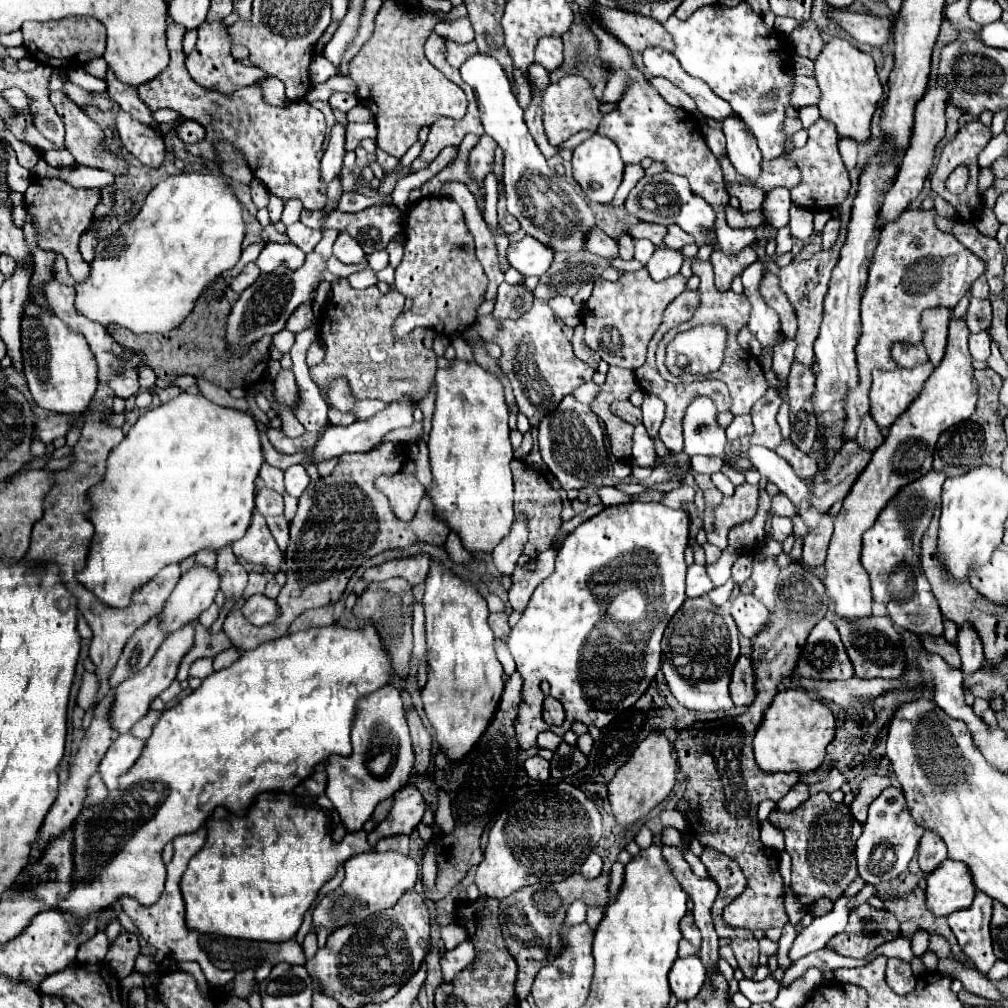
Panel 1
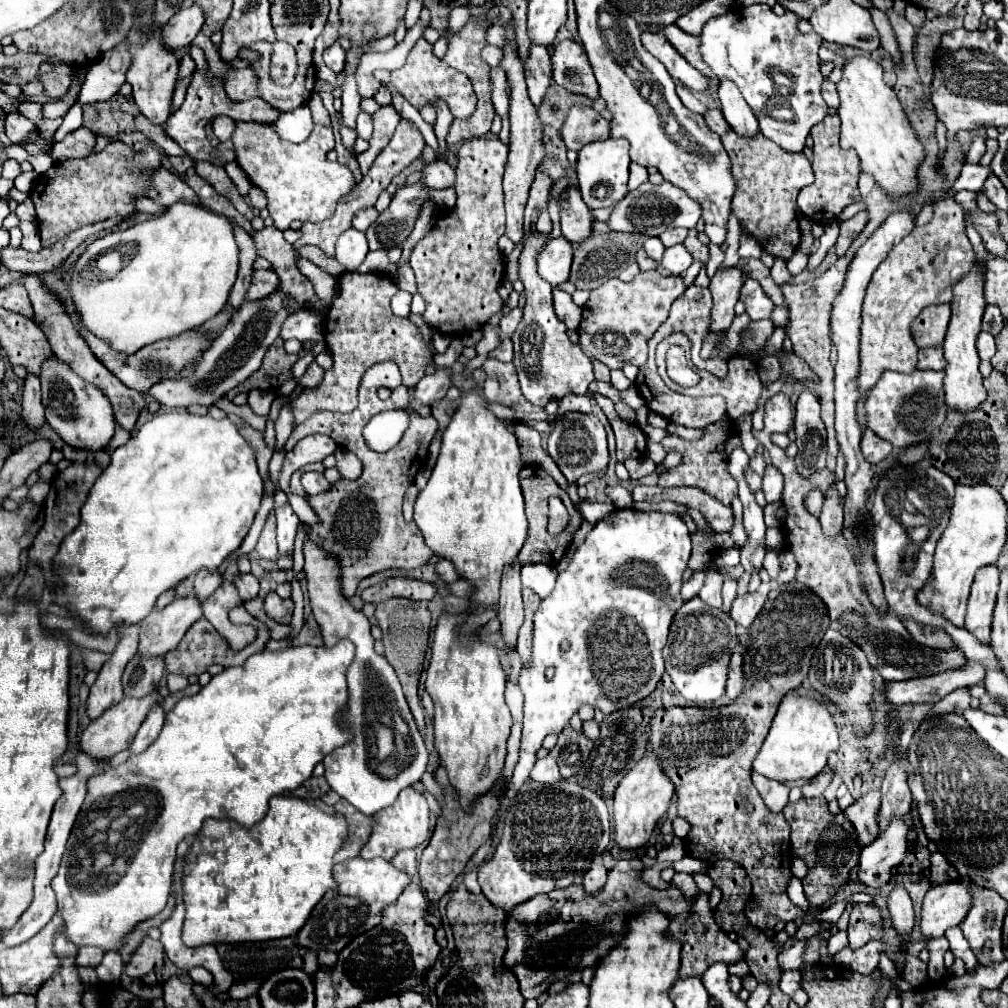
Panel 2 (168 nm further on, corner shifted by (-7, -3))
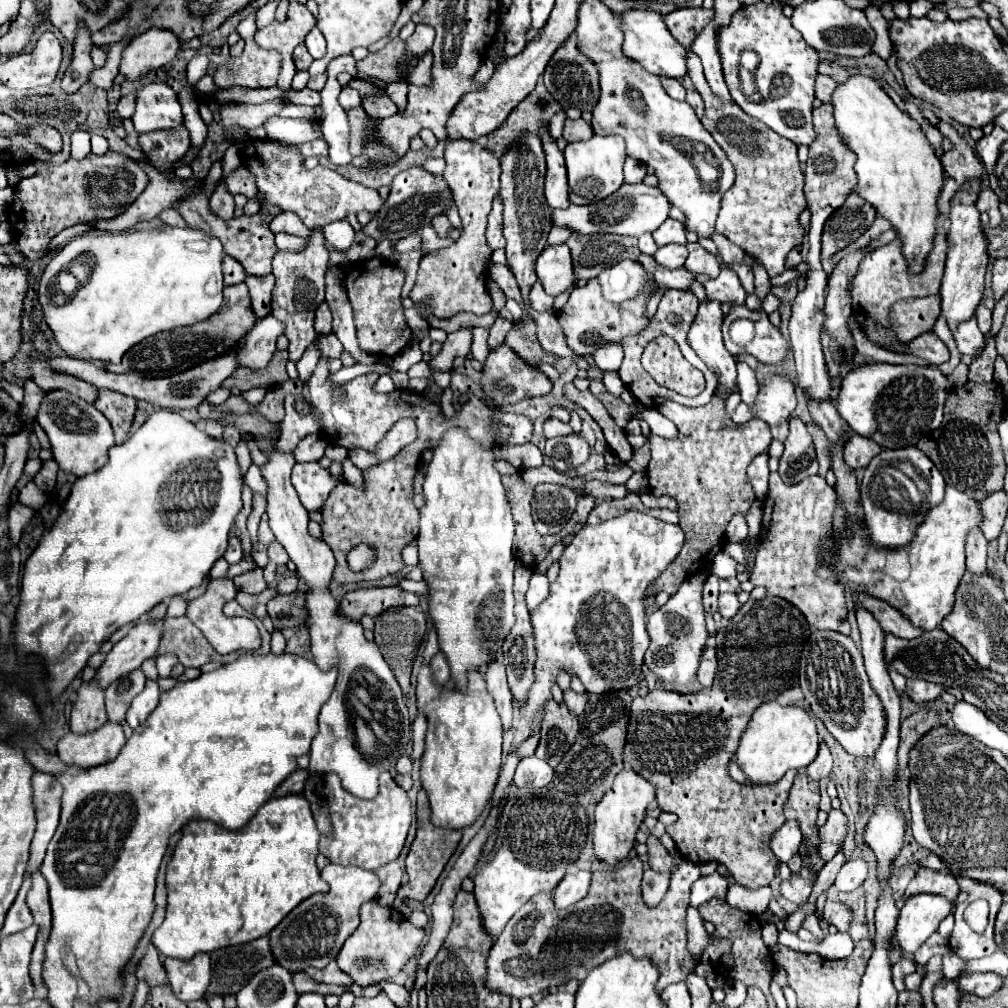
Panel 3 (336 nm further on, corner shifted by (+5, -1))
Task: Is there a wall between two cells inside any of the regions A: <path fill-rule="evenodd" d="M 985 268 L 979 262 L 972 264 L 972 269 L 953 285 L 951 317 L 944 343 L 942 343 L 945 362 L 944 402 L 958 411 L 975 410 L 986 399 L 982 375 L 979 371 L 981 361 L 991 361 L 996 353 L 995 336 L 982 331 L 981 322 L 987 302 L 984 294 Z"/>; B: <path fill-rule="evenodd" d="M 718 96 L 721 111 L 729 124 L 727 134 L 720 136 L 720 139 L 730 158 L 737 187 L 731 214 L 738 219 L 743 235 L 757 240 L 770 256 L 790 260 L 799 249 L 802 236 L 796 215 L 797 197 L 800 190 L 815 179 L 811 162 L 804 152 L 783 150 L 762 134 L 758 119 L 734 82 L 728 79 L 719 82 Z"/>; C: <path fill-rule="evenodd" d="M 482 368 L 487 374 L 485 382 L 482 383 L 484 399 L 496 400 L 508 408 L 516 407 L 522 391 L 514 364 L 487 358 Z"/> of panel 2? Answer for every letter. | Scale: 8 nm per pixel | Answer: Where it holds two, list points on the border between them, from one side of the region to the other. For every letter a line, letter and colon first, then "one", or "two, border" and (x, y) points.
A: two, border (981, 330), (975, 340), (977, 356), (981, 360)
B: two, border (729, 129), (733, 129), (742, 136), (752, 136), (759, 132)
C: one

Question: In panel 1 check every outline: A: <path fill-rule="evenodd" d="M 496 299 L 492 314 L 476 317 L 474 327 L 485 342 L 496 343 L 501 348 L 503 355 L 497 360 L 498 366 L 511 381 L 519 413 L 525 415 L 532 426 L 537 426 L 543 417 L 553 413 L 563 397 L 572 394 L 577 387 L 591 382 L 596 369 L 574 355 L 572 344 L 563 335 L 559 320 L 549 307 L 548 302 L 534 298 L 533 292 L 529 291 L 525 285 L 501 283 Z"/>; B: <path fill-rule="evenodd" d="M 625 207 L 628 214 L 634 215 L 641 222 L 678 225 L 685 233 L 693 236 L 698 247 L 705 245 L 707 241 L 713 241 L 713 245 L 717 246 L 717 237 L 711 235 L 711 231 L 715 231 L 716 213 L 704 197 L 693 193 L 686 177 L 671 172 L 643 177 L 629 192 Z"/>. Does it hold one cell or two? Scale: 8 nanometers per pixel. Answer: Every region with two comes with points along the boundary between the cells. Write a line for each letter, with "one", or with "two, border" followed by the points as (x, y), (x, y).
A: two, border (534, 298), (530, 307), (514, 319), (495, 317), (492, 313)
B: one

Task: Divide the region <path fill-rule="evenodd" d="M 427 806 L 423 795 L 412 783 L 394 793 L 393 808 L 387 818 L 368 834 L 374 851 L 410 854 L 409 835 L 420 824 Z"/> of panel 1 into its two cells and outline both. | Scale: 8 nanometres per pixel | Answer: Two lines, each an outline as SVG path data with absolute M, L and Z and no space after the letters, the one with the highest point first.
M405 785L394 793L393 808L387 818L368 834L369 842L375 846L377 840L386 835L410 835L420 824L427 806L416 786Z
M404 834L386 835L386 837L380 837L374 846L374 851L378 851L378 853L397 851L403 854L410 854L409 837L409 835Z

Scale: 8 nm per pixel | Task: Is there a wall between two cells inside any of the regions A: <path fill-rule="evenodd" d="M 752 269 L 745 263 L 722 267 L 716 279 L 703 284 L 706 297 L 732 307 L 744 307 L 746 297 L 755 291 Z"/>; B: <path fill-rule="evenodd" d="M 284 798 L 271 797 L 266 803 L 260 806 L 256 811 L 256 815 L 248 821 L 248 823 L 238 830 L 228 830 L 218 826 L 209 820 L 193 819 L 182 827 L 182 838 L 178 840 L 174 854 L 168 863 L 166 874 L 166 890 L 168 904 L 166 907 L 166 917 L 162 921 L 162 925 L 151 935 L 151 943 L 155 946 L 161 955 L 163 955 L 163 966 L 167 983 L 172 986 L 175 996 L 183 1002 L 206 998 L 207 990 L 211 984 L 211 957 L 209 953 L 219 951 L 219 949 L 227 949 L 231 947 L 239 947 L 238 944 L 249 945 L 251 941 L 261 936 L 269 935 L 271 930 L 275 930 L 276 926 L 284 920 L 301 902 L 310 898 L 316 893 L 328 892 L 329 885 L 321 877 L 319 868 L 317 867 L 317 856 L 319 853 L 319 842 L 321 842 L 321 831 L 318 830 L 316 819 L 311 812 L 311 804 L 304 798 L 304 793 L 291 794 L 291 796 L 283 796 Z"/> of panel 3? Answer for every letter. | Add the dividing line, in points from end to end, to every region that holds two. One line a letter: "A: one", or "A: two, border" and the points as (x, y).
A: two, border (730, 268), (736, 273), (741, 287), (748, 294)
B: two, border (208, 953), (197, 952), (190, 958), (184, 959), (170, 956), (163, 957)

